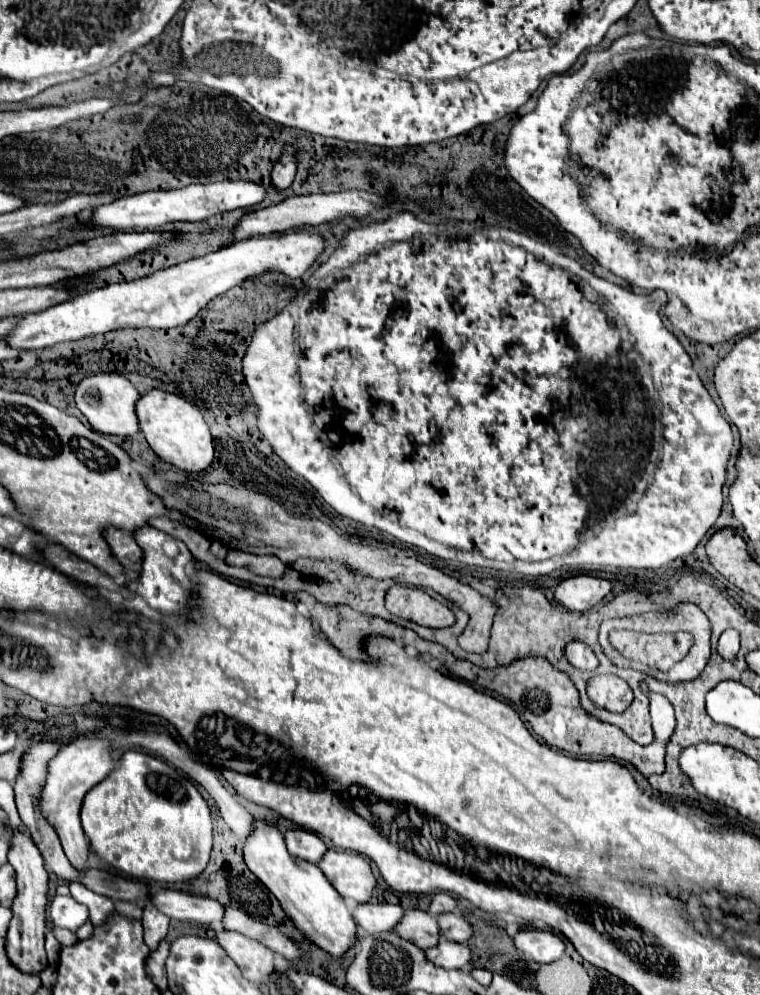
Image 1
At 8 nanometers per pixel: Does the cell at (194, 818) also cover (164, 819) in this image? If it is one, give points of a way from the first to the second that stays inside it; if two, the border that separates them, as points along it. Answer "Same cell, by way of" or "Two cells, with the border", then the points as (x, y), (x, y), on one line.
Same cell, by way of (184, 825)

